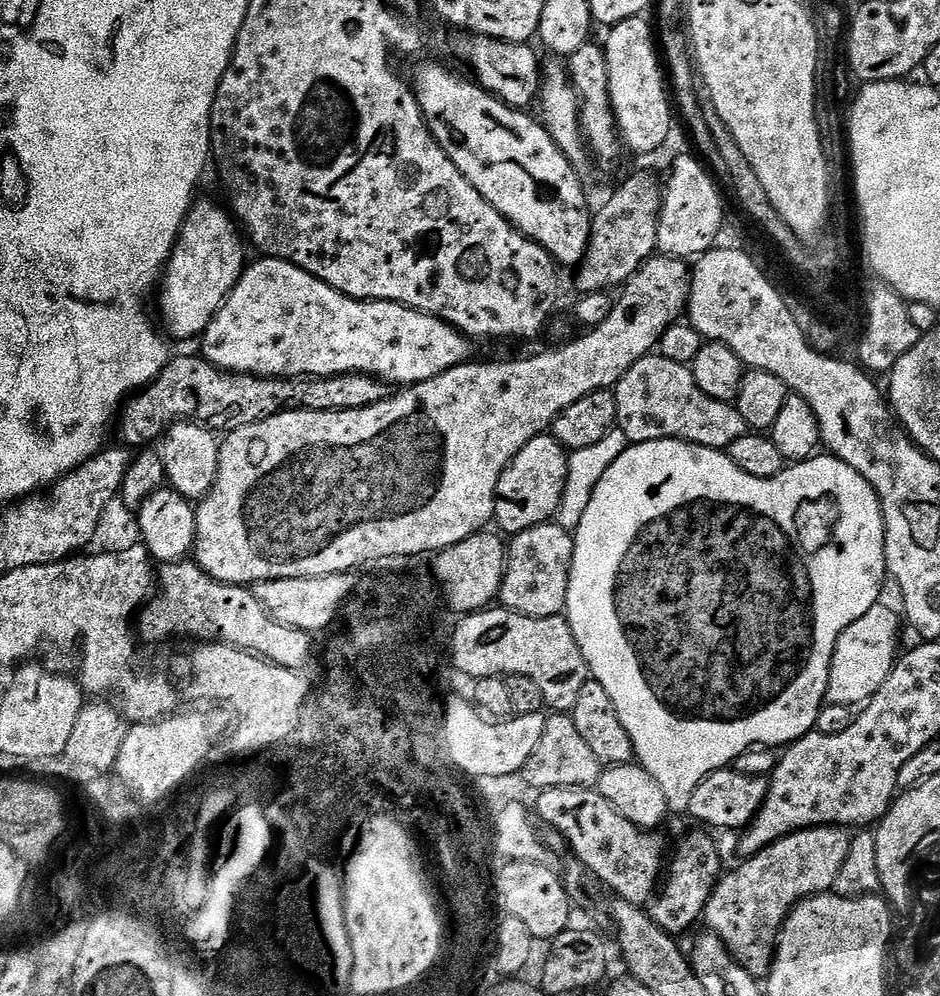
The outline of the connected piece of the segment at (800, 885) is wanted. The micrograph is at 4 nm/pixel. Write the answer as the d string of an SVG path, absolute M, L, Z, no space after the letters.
M807 828L782 837L757 856L747 857L729 876L728 873L721 875L704 907L704 916L712 924L736 924L732 932L736 939L734 955L744 969L757 978L769 971L774 955L774 933L801 900L835 889L838 870L842 870L851 845L849 829Z

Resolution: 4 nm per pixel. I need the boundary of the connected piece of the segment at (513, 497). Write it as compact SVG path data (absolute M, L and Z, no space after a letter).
M541 434L517 454L498 478L494 524L501 533L525 532L557 515L566 486L569 453L551 434Z

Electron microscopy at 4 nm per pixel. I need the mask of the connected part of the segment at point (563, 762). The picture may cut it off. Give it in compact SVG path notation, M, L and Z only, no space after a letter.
M552 714L545 719L542 736L524 764L522 779L532 790L545 788L586 788L599 780L602 765L574 727L571 715Z

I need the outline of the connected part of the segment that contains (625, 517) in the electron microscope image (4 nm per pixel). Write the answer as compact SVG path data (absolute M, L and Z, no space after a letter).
M655 440L645 444L632 444L609 466L602 478L598 481L590 504L586 508L582 520L574 531L574 543L572 546L572 569L568 575L568 602L566 605L566 619L570 630L578 644L578 650L582 652L582 658L588 663L588 671L591 679L597 680L610 694L610 702L614 702L614 710L618 714L618 722L626 728L626 734L630 736L632 751L635 759L662 786L662 794L666 794L669 813L687 813L688 803L697 786L703 782L712 772L719 768L729 767L747 748L755 744L780 744L787 746L807 736L817 727L816 719L820 716L820 703L825 703L828 694L828 671L832 668L832 655L836 649L838 638L850 625L858 622L866 610L870 610L880 599L880 583L886 580L884 566L884 511L880 508L880 499L876 492L862 474L858 474L846 462L836 459L831 454L817 454L809 459L789 463L774 478L754 478L754 474L746 474L746 470L738 470L732 459L723 451L714 448L703 448L697 444L687 444L684 440Z

